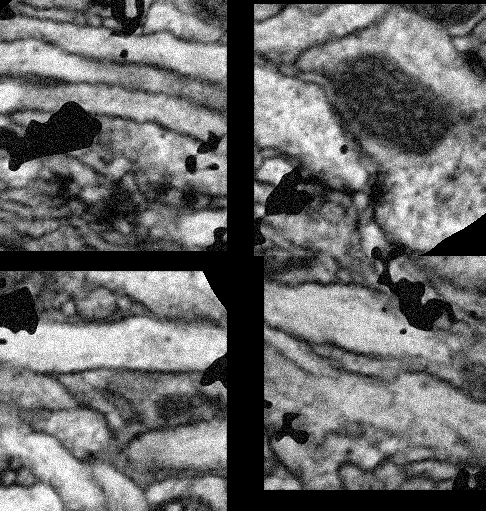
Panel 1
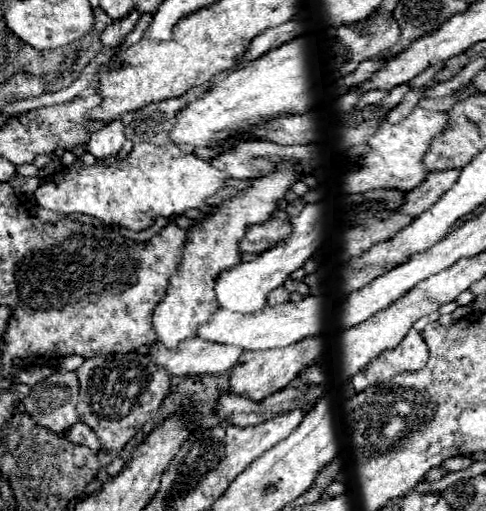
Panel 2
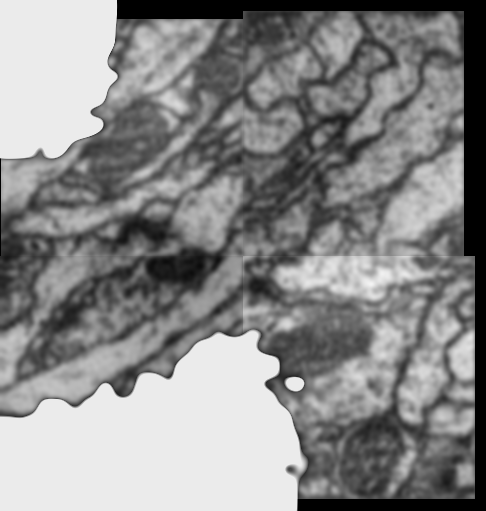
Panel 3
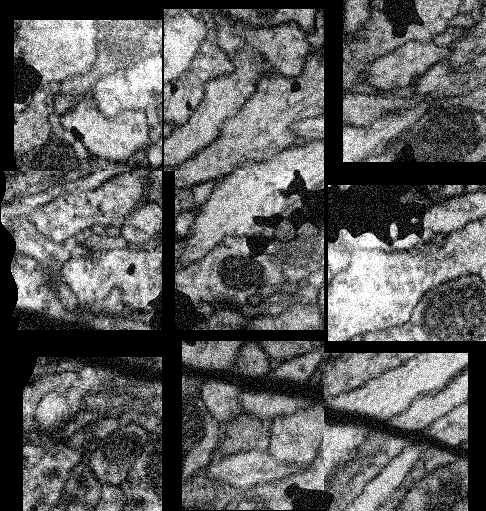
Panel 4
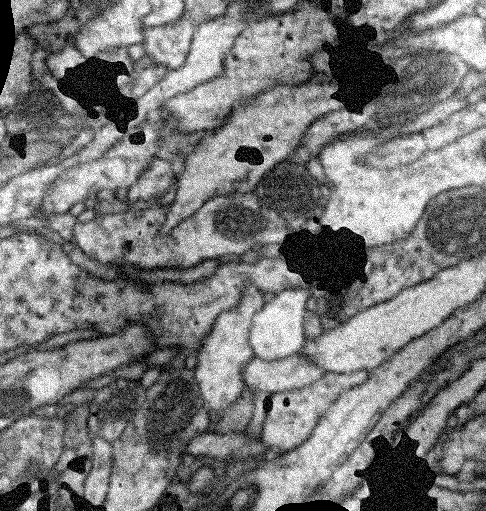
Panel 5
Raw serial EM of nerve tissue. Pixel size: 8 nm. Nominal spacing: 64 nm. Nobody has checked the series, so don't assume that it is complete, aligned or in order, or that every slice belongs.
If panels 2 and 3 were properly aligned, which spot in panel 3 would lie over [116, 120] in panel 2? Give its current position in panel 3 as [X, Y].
[332, 216]

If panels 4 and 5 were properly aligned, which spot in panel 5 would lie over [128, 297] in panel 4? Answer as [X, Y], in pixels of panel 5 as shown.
[138, 251]

